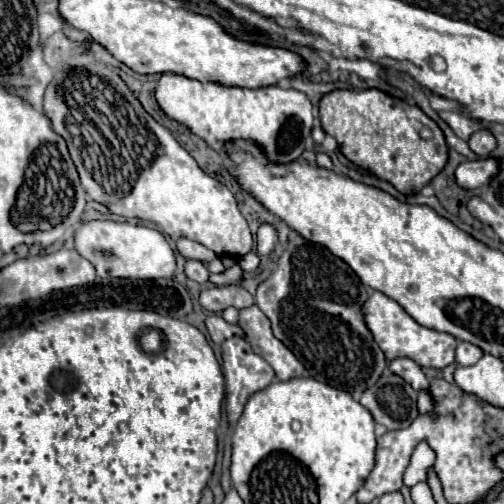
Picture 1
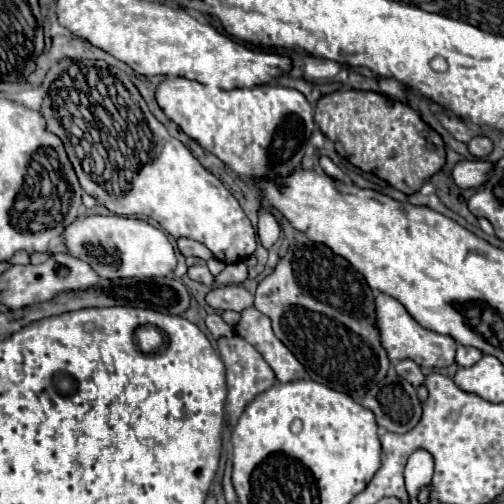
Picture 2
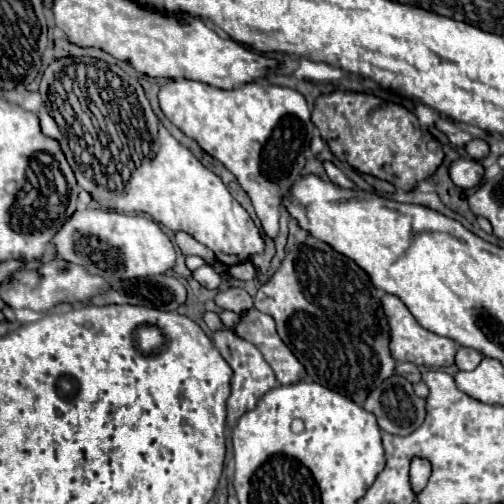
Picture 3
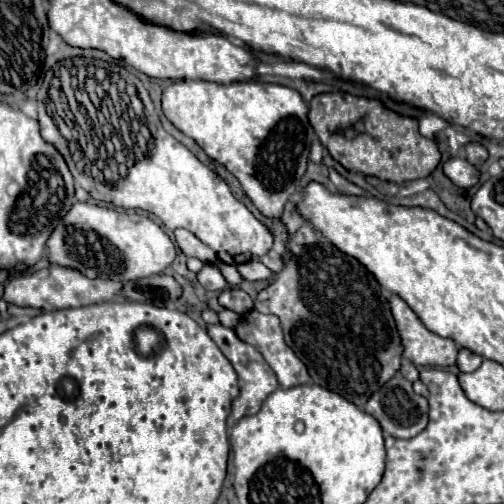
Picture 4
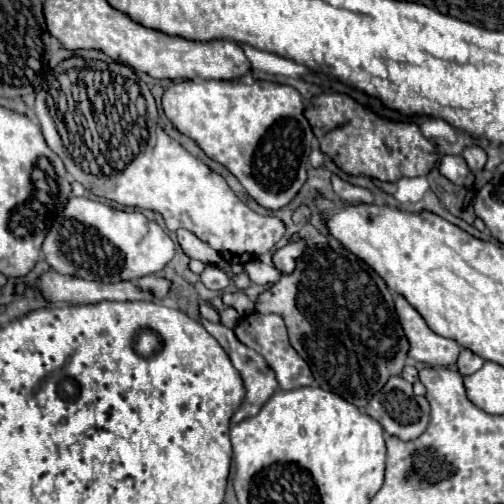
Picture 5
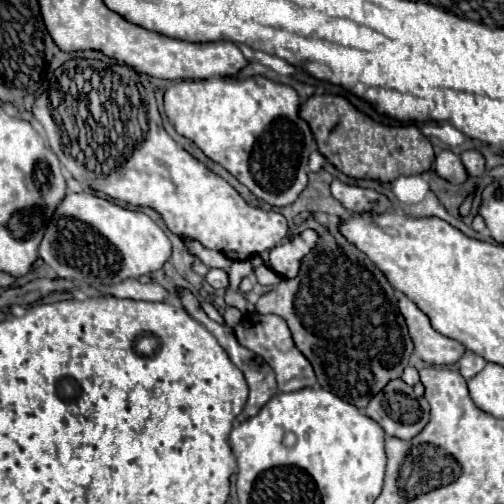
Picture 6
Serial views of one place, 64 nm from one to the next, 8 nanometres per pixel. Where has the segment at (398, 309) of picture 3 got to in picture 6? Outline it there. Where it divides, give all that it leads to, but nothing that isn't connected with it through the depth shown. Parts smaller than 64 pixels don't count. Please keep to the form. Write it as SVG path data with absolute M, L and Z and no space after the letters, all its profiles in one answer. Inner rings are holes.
M400 298L400 312L406 318L410 336L414 340L414 352L432 366L452 366L460 360L466 348L452 338L442 336L430 324L430 318L410 300Z

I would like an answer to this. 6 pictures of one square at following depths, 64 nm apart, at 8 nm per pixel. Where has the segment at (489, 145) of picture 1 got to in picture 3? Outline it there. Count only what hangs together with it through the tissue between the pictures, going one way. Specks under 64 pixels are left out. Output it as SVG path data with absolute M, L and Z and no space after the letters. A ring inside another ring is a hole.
M478 138L476 140L470 140L466 144L466 152L468 152L468 156L472 160L482 160L482 158L488 156L488 144L484 140L478 140Z

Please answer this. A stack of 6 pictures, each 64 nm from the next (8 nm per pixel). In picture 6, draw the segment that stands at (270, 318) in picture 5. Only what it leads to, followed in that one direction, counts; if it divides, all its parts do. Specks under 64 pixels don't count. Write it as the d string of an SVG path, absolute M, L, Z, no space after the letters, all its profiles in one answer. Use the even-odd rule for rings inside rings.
M262 314L244 316L242 322L234 328L234 334L236 334L238 342L244 348L256 352L258 356L262 356L270 364L270 368L276 374L276 382L278 382L280 392L296 392L296 390L302 390L302 388L316 386L318 380L316 380L314 370L312 370L312 364L296 348L294 340L292 340L292 334L290 334L290 328L280 316L274 316L274 314L268 314L268 316L262 316Z

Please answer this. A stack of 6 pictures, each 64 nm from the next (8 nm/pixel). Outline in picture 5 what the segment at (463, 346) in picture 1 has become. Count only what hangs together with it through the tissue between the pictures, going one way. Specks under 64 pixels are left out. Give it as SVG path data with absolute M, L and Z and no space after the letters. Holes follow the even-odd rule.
M462 350L458 356L458 370L462 376L470 376L470 374L478 372L482 368L482 364L484 364L484 358L476 356L470 350Z

